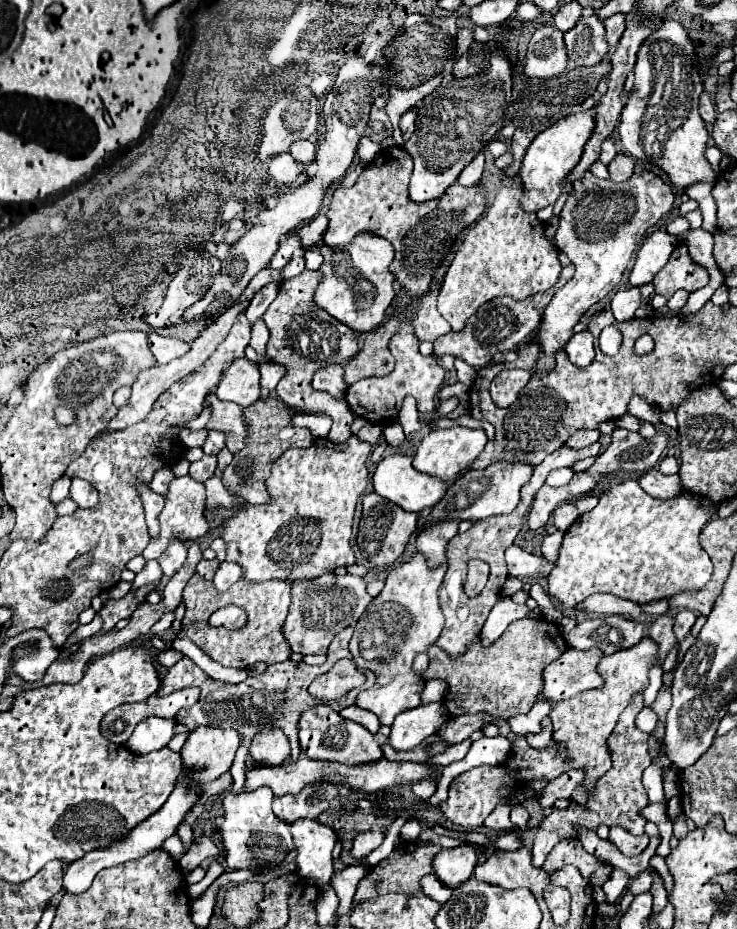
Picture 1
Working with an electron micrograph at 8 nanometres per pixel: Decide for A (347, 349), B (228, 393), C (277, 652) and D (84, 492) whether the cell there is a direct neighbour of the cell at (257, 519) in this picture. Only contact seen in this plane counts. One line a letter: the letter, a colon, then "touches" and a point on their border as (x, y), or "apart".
A: touches (341, 442)
B: apart
C: touches (266, 580)
D: apart

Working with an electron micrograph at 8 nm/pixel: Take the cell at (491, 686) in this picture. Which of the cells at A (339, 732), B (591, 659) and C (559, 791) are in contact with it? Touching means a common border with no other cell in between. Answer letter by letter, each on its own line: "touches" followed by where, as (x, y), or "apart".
A: apart
B: touches (545, 667)
C: apart

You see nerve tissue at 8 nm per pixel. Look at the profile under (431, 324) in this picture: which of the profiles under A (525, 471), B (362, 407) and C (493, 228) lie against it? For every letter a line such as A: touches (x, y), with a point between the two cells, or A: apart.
A: apart
B: touches (414, 329)
C: touches (439, 311)

